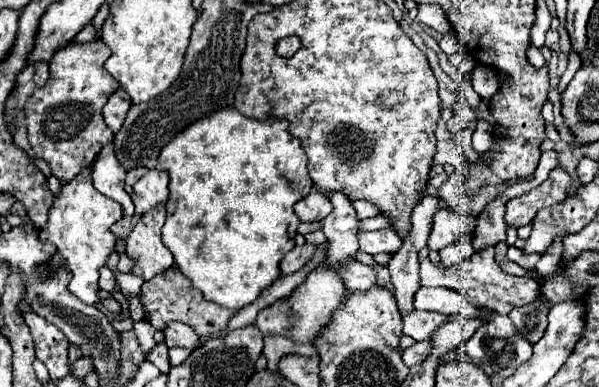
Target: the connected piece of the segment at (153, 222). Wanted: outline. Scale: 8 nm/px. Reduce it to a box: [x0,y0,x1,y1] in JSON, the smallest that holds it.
[126,204,174,280]

